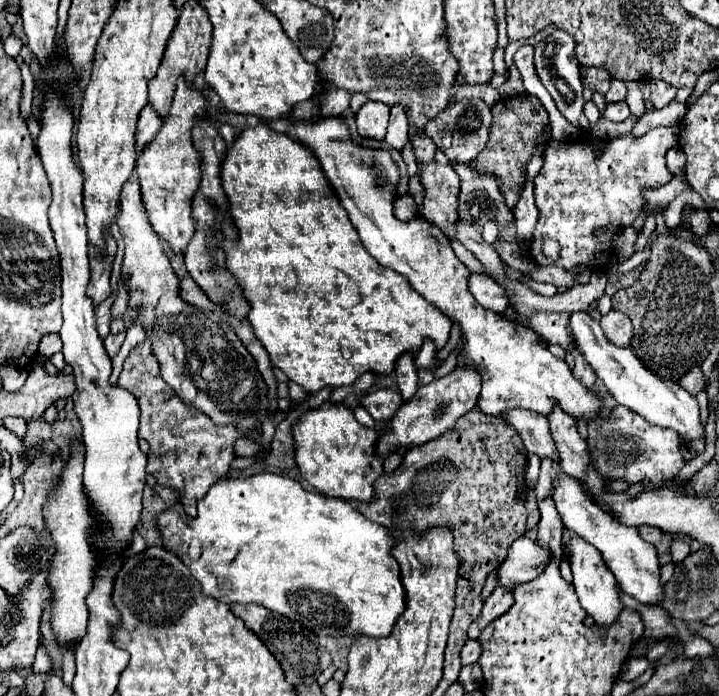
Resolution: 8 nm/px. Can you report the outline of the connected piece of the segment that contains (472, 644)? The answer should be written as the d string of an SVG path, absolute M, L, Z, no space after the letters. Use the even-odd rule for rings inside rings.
M468 638L466 644L464 644L464 648L462 648L462 664L466 666L466 664L476 662L476 660L480 658L480 654L482 654L482 646L480 646L480 642Z

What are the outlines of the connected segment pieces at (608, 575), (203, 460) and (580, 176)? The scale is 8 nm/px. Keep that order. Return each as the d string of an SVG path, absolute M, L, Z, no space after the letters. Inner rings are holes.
M572 536L572 538L566 540L566 546L572 552L570 568L572 568L572 574L574 574L574 590L580 598L582 608L594 618L596 626L602 626L602 628L612 626L618 620L618 616L624 608L624 604L620 602L620 590L618 590L618 582L614 580L614 574L606 568L598 548L594 548L592 544L586 544L582 538Z
M146 340L134 346L124 360L118 386L132 392L140 404L140 428L138 436L150 444L148 472L156 476L158 484L174 488L180 494L180 504L188 516L196 516L196 502L202 498L214 482L228 478L230 464L236 458L234 442L238 438L250 438L254 442L262 440L262 432L238 432L234 424L218 426L204 412L184 404L178 394L162 380L158 358L152 354L152 342ZM208 448L208 454L204 454Z
M678 126L674 128L654 128L646 132L644 136L616 136L608 142L608 146L600 152L594 154L594 146L590 144L588 138L576 138L576 140L566 140L562 148L546 148L546 160L540 170L540 174L534 180L534 196L536 196L536 208L538 208L538 222L532 232L532 242L528 248L530 258L536 264L556 264L564 270L572 270L576 266L596 266L604 268L608 264L608 254L604 244L598 242L596 230L598 228L608 228L608 226L632 226L638 214L646 208L646 198L644 190L646 188L660 188L672 180L672 172L666 166L666 152L676 146L678 142ZM546 238L554 238L560 244L560 258L556 262L548 262L548 258L542 254L542 242Z

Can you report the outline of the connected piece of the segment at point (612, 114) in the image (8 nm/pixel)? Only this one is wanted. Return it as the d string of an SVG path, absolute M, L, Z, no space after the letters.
M616 102L616 104L608 104L604 110L604 118L612 120L612 122L624 122L626 118L630 118L630 110L626 102Z

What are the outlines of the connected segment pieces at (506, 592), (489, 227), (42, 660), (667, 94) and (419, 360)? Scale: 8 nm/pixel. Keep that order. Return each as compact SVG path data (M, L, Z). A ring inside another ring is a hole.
M496 586L494 592L486 598L484 608L482 608L482 614L480 614L478 620L474 620L474 624L470 626L468 636L470 636L470 638L478 638L480 632L482 632L490 622L494 622L496 618L500 618L502 614L506 614L506 612L512 608L512 604L514 604L512 588Z
M488 220L488 222L484 224L482 236L484 236L484 240L486 240L488 244L494 244L494 242L498 240L498 224L496 224L494 220Z
M40 646L38 652L36 652L36 660L34 660L32 668L34 668L34 672L38 672L38 674L48 674L48 672L52 672L52 660L50 660L50 656L46 654L46 650L44 650L42 646Z
M652 80L650 82L650 100L654 102L656 108L664 108L670 104L670 100L674 100L676 96L676 88L672 88L670 84L662 82L662 80Z
M426 340L422 350L416 356L416 366L418 368L434 368L434 364L436 364L436 348L430 340Z

